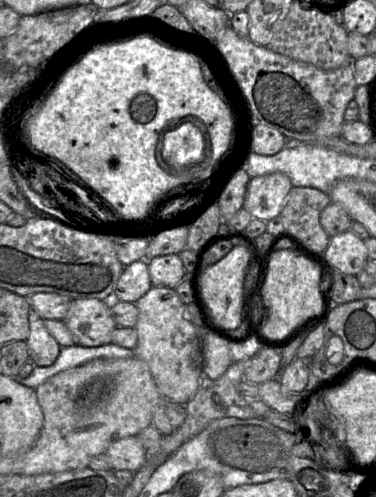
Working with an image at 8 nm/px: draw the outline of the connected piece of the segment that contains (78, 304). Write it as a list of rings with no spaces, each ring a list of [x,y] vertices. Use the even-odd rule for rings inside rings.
[[[96,298],[73,299],[64,322],[71,331],[75,344],[86,347],[112,343],[112,333],[117,327],[110,312],[110,301]]]

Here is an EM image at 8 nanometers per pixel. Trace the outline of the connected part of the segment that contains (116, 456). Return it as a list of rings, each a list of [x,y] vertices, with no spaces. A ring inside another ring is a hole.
[[[129,436],[111,443],[106,450],[112,470],[137,472],[146,461],[146,449],[136,436]]]

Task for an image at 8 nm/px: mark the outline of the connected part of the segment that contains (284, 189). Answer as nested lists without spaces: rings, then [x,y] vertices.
[[[281,172],[252,176],[247,185],[243,208],[253,218],[267,222],[280,215],[291,188],[289,177]]]

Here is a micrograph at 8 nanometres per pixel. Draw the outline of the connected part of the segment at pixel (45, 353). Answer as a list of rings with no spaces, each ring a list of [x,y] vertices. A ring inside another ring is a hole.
[[[30,308],[29,336],[25,341],[29,359],[37,366],[50,366],[58,358],[61,346],[45,327],[43,318]]]

